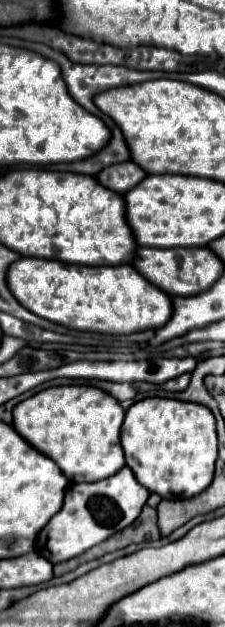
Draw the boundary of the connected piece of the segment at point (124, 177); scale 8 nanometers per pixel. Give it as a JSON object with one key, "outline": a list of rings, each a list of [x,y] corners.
{"outline":[[[121,162],[103,168],[95,178],[101,186],[107,186],[109,190],[115,190],[119,194],[125,194],[133,186],[137,186],[143,180],[145,172],[135,162]]]}

